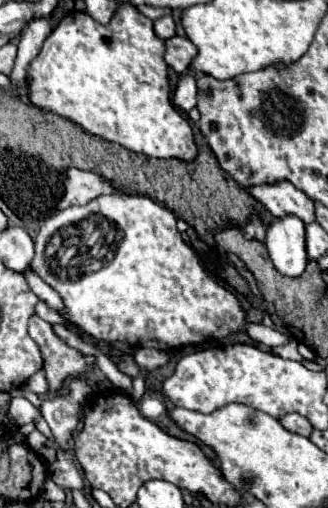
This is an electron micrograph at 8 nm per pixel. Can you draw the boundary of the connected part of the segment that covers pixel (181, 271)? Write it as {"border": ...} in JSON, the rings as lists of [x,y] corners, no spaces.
{"border":[[[101,195],[101,197],[95,197],[93,201],[85,203],[85,205],[73,205],[73,207],[67,207],[63,211],[57,211],[55,215],[51,215],[43,227],[39,229],[37,237],[35,237],[35,257],[31,261],[31,267],[33,271],[45,281],[49,283],[63,299],[63,313],[69,321],[73,321],[77,327],[81,327],[83,331],[87,331],[89,335],[97,337],[97,339],[103,339],[103,341],[113,341],[113,343],[127,343],[127,345],[135,345],[135,347],[153,348],[159,351],[169,352],[176,350],[183,345],[197,345],[197,343],[203,343],[207,339],[221,339],[221,337],[227,337],[235,331],[245,331],[253,341],[257,343],[263,343],[267,347],[277,347],[277,345],[287,345],[291,339],[283,339],[283,335],[275,329],[269,329],[265,325],[257,325],[257,323],[245,323],[245,313],[239,305],[239,299],[237,295],[223,287],[221,283],[217,283],[215,279],[211,279],[205,269],[201,267],[201,263],[197,261],[197,255],[195,251],[183,241],[182,234],[177,231],[177,225],[175,225],[175,215],[161,207],[159,203],[151,201],[149,197],[139,197],[139,195]]]}

